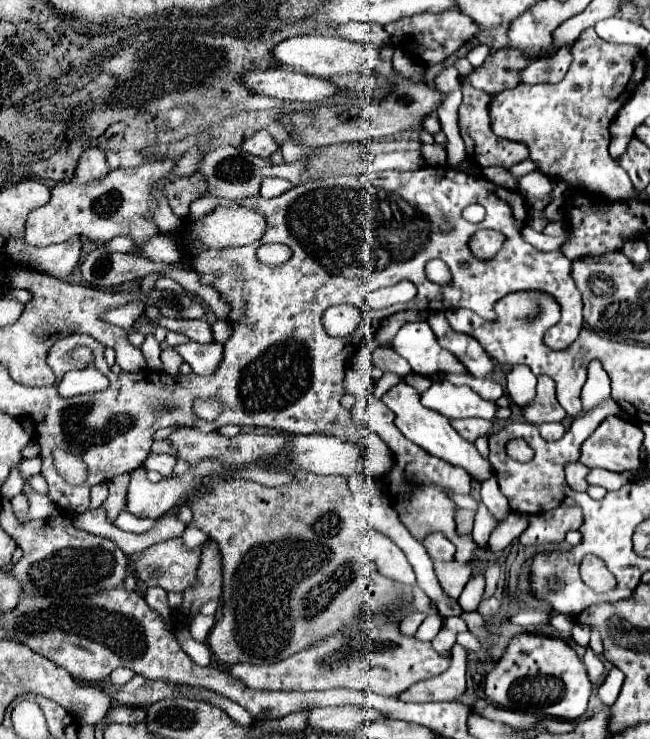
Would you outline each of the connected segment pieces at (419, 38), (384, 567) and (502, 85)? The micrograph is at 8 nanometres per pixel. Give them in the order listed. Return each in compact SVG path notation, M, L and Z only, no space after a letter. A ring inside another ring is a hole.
M443 12L443 14L415 14L403 20L397 20L389 26L385 26L391 34L393 34L393 44L407 48L407 52L413 52L427 68L437 66L439 62L447 60L449 56L453 56L465 42L469 42L471 38L475 38L479 34L479 26L475 24L475 20L471 20L469 16L461 14L461 12Z
M375 532L375 536L373 536L373 552L377 552L375 564L377 564L377 568L379 568L379 572L383 576L387 576L387 578L391 578L395 582L415 584L413 566L405 558L403 550L391 538Z
M513 46L497 50L477 72L465 76L475 88L485 92L503 92L507 88L515 88L519 84L519 70L527 66L527 60Z

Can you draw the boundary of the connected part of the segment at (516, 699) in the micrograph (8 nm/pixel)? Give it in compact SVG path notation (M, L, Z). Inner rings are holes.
M525 634L511 640L503 658L487 674L485 694L493 704L515 712L525 712L527 706L527 712L543 712L561 720L579 720L587 710L591 682L585 664L563 638Z

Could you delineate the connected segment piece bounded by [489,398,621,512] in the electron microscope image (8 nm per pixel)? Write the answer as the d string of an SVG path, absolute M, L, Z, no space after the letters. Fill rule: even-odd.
M608 398L603 404L595 406L593 410L577 416L571 422L571 428L565 432L565 436L557 442L543 440L537 426L531 426L529 422L511 422L501 432L491 434L489 436L489 462L497 474L501 492L507 496L507 500L511 504L511 510L515 510L515 512L539 512L543 508L551 510L551 508L559 506L565 500L565 492L567 492L567 482L565 482L565 472L563 472L565 464L577 462L581 444L591 436L591 432L597 428L597 424L603 418L616 415L620 411L620 406L612 398ZM511 438L525 438L529 442L529 446L535 450L535 458L527 464L511 460L503 448L505 440L511 440Z

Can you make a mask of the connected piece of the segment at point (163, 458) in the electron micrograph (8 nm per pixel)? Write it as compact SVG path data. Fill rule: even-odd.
M149 454L143 462L145 470L157 470L161 476L171 476L173 466L177 464L177 458L171 454Z

